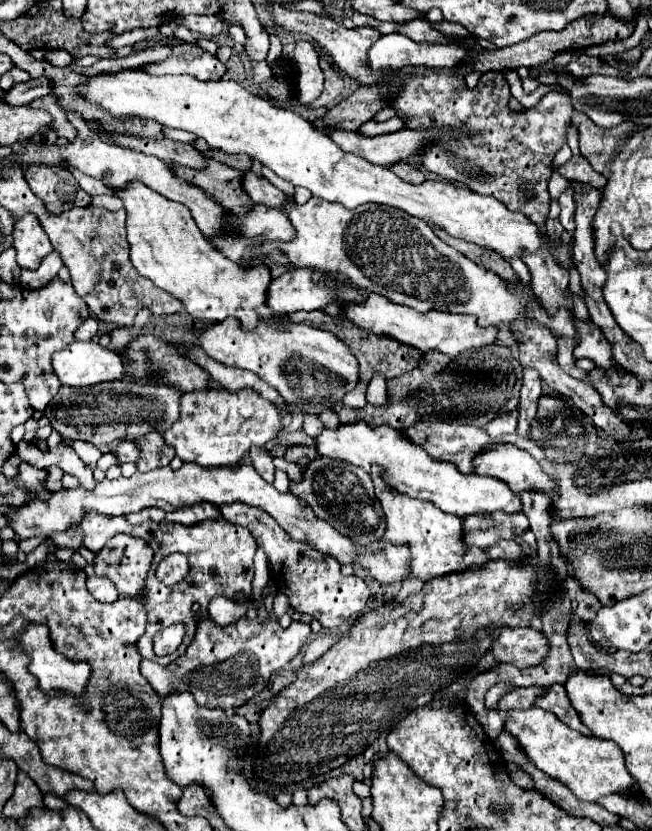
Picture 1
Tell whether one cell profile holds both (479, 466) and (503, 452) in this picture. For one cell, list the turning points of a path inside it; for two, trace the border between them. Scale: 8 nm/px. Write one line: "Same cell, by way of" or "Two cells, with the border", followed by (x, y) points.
Same cell, by way of (489, 459)

